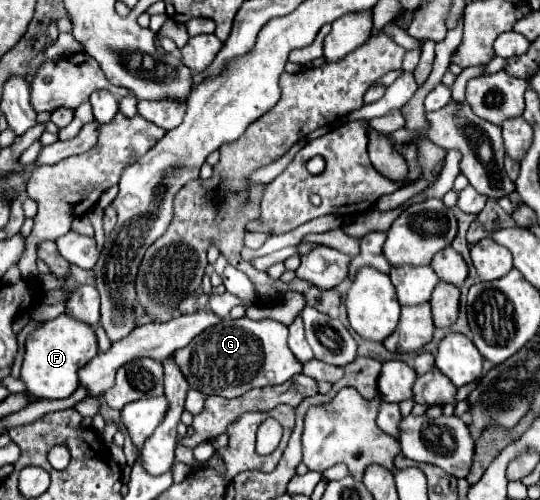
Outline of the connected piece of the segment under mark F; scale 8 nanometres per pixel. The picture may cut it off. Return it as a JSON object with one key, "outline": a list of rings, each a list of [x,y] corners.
{"outline":[[[60,314],[58,318],[38,326],[26,338],[26,356],[22,364],[20,378],[26,382],[28,394],[36,398],[68,398],[80,384],[78,384],[78,368],[88,364],[98,354],[98,340],[94,328],[74,320],[68,314]]]}

